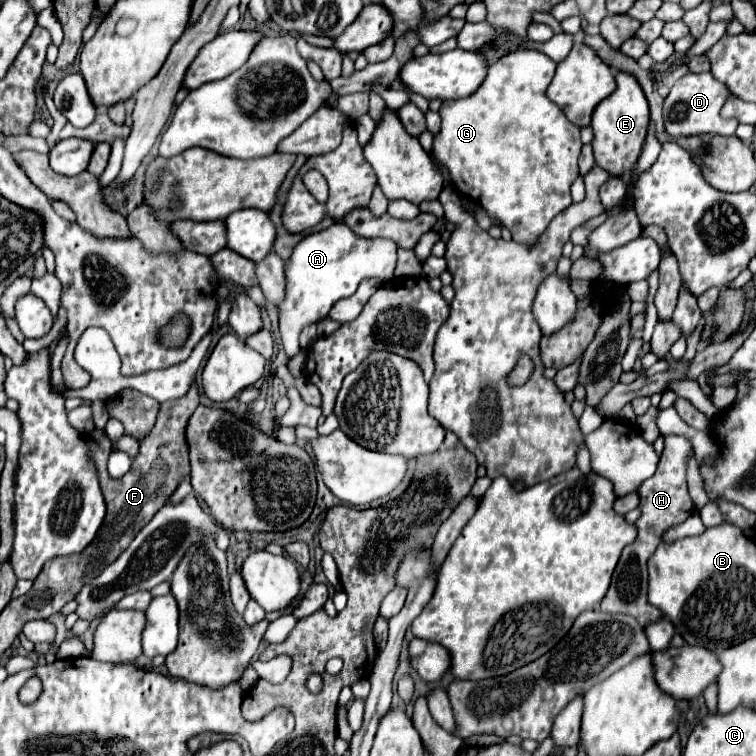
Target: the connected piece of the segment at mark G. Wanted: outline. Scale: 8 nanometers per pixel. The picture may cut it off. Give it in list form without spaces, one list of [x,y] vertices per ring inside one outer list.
[[[516,51],[500,57],[490,65],[476,95],[442,101],[438,111],[442,125],[432,143],[432,159],[448,169],[456,193],[480,203],[488,213],[496,215],[510,229],[514,241],[528,247],[534,247],[554,215],[572,203],[570,185],[578,177],[578,155],[582,149],[580,129],[546,97],[554,69],[556,63],[538,51]]]

